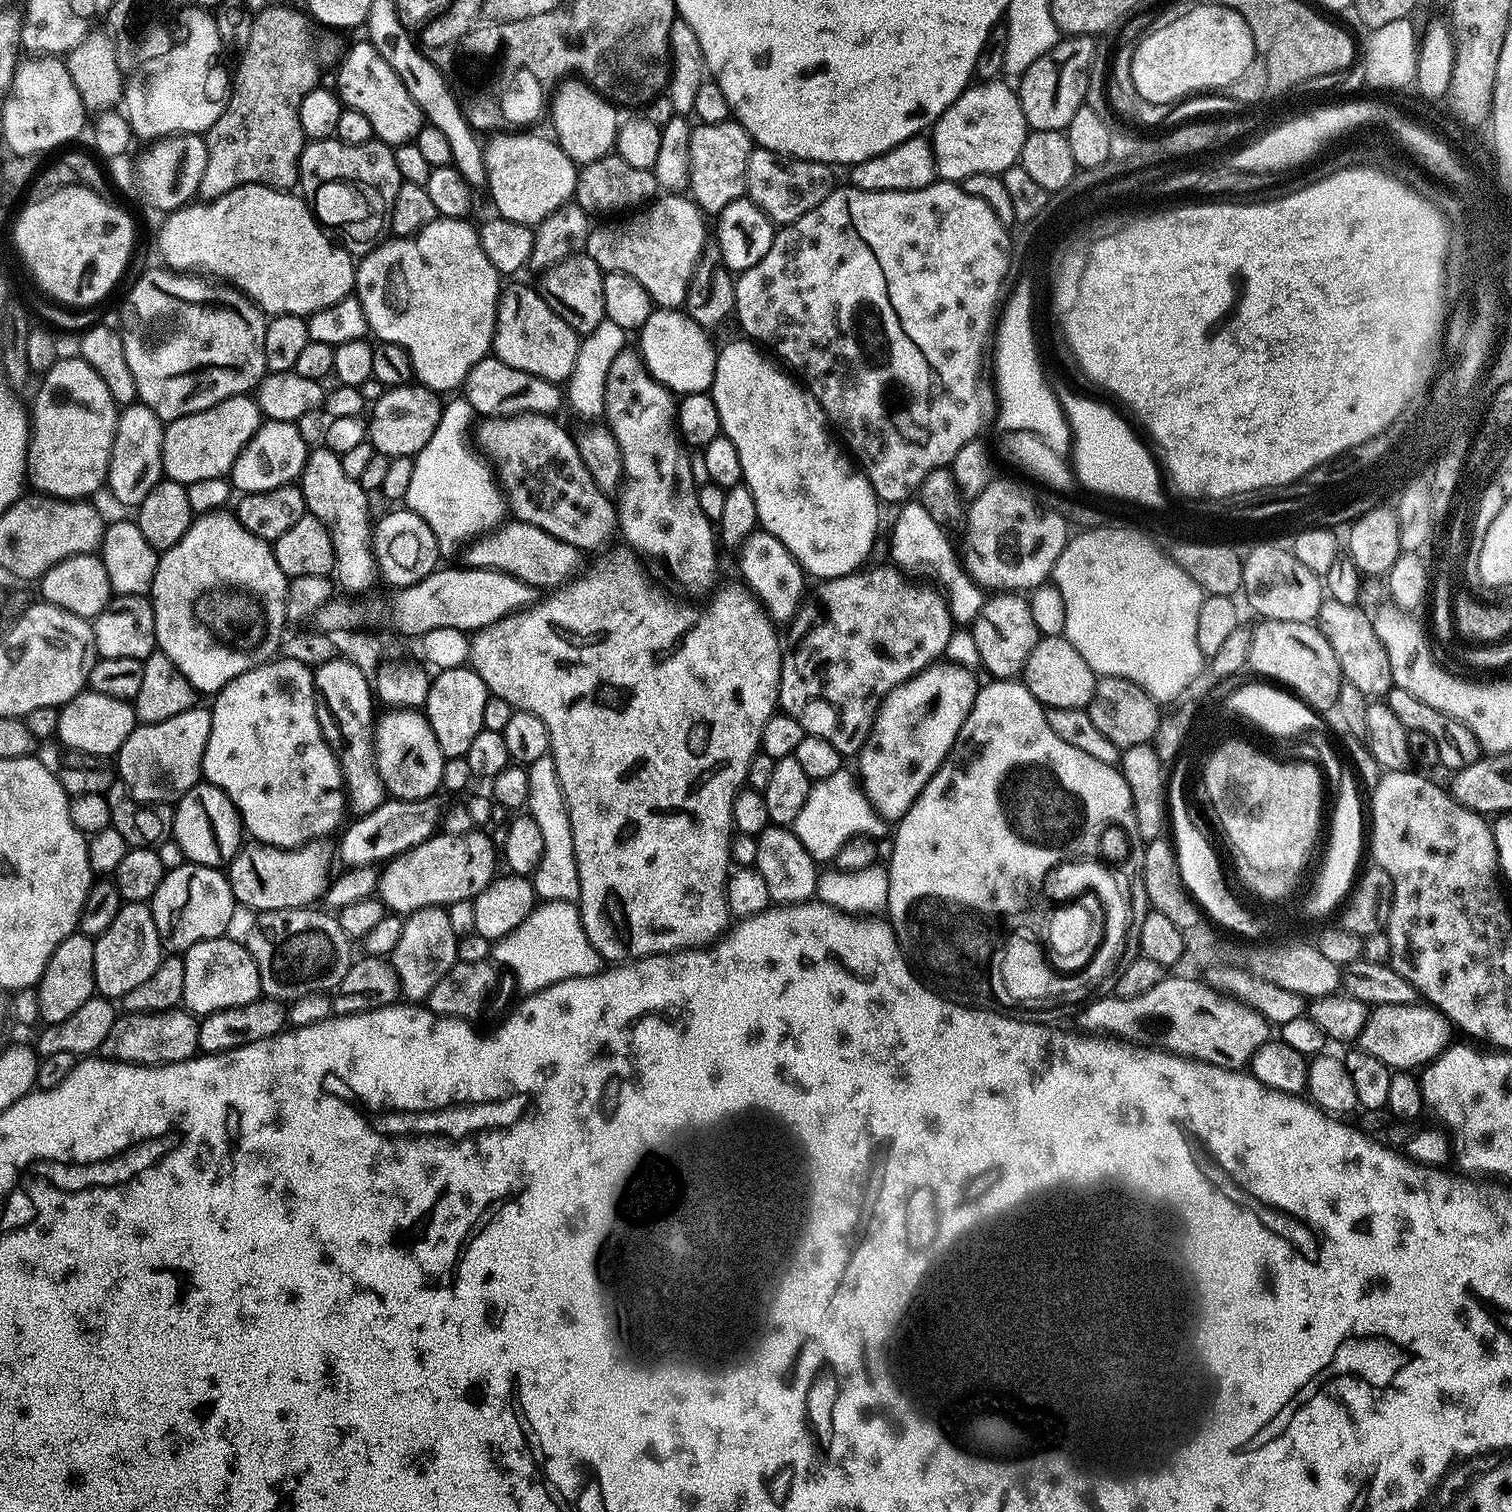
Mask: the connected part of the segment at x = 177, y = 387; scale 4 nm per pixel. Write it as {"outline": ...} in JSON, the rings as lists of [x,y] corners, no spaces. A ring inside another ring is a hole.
{"outline":[[[157,266],[157,268],[150,269],[149,272],[142,273],[133,282],[132,289],[129,290],[128,297],[125,298],[124,305],[120,308],[118,331],[122,338],[122,346],[126,350],[126,363],[130,366],[130,374],[134,374],[139,403],[145,404],[150,410],[154,410],[154,414],[158,414],[158,418],[165,422],[177,420],[186,414],[194,414],[198,410],[206,410],[231,396],[242,396],[251,393],[268,372],[266,366],[265,313],[261,312],[247,296],[233,290],[231,287],[217,286],[215,283],[209,282],[196,274],[177,274],[163,266]]]}

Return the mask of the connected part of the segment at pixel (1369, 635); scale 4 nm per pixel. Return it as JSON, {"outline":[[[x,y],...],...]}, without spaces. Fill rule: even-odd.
{"outline":[[[1325,598],[1320,603],[1318,627],[1334,650],[1334,658],[1338,658],[1341,677],[1347,683],[1349,680],[1362,695],[1368,696],[1364,698],[1383,697],[1393,687],[1390,662],[1386,658],[1386,646],[1382,646],[1372,625],[1372,618],[1367,617],[1356,604]]]}

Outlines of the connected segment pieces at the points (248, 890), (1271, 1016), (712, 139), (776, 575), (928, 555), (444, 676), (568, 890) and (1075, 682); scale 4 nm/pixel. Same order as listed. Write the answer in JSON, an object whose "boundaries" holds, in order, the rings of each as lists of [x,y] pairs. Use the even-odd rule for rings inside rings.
{"boundaries":[[[[321,838],[312,841],[311,844],[301,845],[299,848],[285,849],[283,854],[270,856],[270,860],[280,862],[280,868],[286,868],[286,878],[282,878],[278,888],[274,890],[274,882],[270,882],[268,886],[262,886],[262,884],[256,884],[254,878],[250,876],[250,872],[252,874],[256,872],[256,868],[252,868],[252,860],[250,860],[252,854],[256,854],[256,850],[258,850],[258,854],[266,854],[272,845],[248,842],[237,856],[233,860],[231,857],[226,864],[226,875],[237,905],[244,905],[263,914],[263,912],[280,912],[283,908],[300,908],[303,904],[314,903],[315,900],[317,902],[318,898],[323,897],[326,889],[326,882],[322,878],[328,870],[328,864],[334,860],[333,845],[330,846],[328,843],[327,839]]],[[[1233,964],[1209,965],[1203,979],[1205,983],[1225,995],[1231,996],[1235,1000],[1241,1001],[1256,1012],[1263,1014],[1269,1023],[1275,1025],[1284,1024],[1292,1018],[1296,1018],[1305,1013],[1320,1029],[1325,1037],[1329,1039],[1344,1040],[1348,1037],[1355,1039],[1364,1023],[1367,1020],[1368,1006],[1363,1000],[1347,994],[1332,993],[1331,996],[1319,996],[1309,1001],[1309,1008],[1304,1008],[1305,999],[1295,993],[1284,991],[1274,982],[1254,975],[1248,968],[1238,967]]],[[[735,122],[697,123],[691,129],[688,141],[690,142],[690,182],[688,187],[691,199],[696,201],[701,212],[718,214],[726,206],[730,206],[730,202],[739,200],[745,195],[748,187],[746,170],[754,141],[747,130]]],[[[763,530],[752,531],[738,548],[740,553],[740,572],[744,575],[743,583],[747,585],[753,596],[764,605],[764,611],[773,621],[791,621],[800,608],[800,599],[804,596],[804,580],[806,573],[799,562],[774,538],[774,534]]],[[[908,502],[899,509],[896,521],[892,524],[892,560],[891,563],[897,569],[905,573],[916,572],[919,568],[933,568],[944,580],[960,580],[960,605],[954,608],[954,616],[957,621],[971,621],[979,613],[982,603],[981,589],[977,581],[971,575],[966,574],[958,559],[958,552],[952,549],[948,541],[945,529],[938,522],[934,522],[931,511],[923,503],[912,504]],[[965,574],[965,576],[964,576]],[[964,576],[964,577],[963,577]],[[977,588],[977,589],[976,589]]],[[[470,666],[446,668],[437,671],[435,675],[431,677],[428,686],[426,703],[426,715],[434,730],[434,738],[438,738],[438,746],[445,757],[467,757],[470,742],[474,742],[474,738],[478,738],[484,728],[482,713],[490,695],[489,690],[480,675]]],[[[551,754],[538,758],[538,762],[527,765],[529,776],[529,798],[526,805],[527,815],[538,822],[542,830],[542,862],[538,862],[530,879],[532,889],[541,901],[557,900],[571,904],[580,899],[580,879],[578,862],[574,854],[574,834],[570,830],[570,814],[562,786],[558,782],[558,770]]],[[[1045,635],[1030,650],[1030,658],[1022,673],[1022,683],[1034,694],[1034,698],[1048,708],[1087,709],[1090,698],[1096,689],[1097,673],[1074,650],[1074,646],[1063,635]]]]}

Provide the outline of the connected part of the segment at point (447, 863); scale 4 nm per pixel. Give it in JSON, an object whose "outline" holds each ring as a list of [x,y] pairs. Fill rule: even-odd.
{"outline":[[[480,830],[467,832],[465,836],[435,834],[383,865],[384,873],[378,876],[379,899],[384,901],[385,909],[396,914],[434,908],[434,902],[438,902],[434,898],[440,898],[440,894],[450,894],[450,886],[462,886],[462,882],[470,880],[466,870],[472,872],[474,868],[476,876],[476,866],[486,866],[486,846],[494,846],[494,842],[486,842],[486,834]]]}

